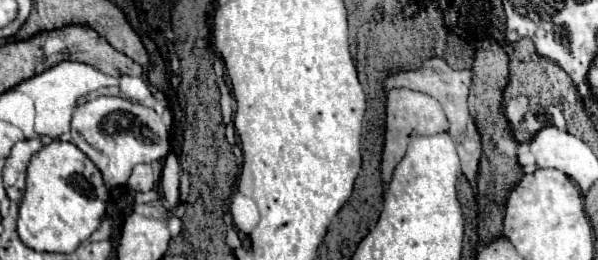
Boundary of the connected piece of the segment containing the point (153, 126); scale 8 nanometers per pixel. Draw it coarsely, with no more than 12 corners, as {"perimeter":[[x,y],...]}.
{"perimeter":[[123,97],[73,113],[107,189],[169,153],[161,117]]}

